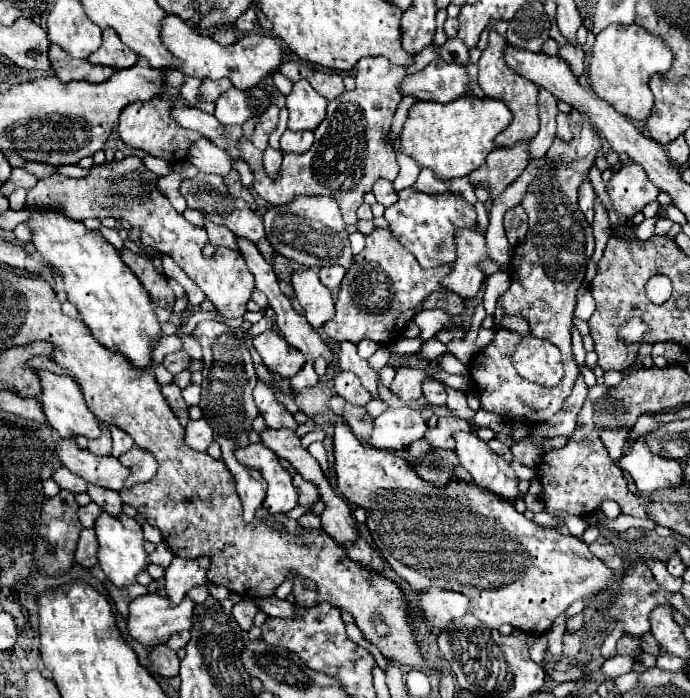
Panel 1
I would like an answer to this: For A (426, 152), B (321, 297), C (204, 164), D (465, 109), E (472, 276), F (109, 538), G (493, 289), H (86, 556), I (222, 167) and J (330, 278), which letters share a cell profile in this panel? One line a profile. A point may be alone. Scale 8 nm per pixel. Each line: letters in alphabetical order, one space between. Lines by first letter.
A D
B
C I
E
F
G
H
J

